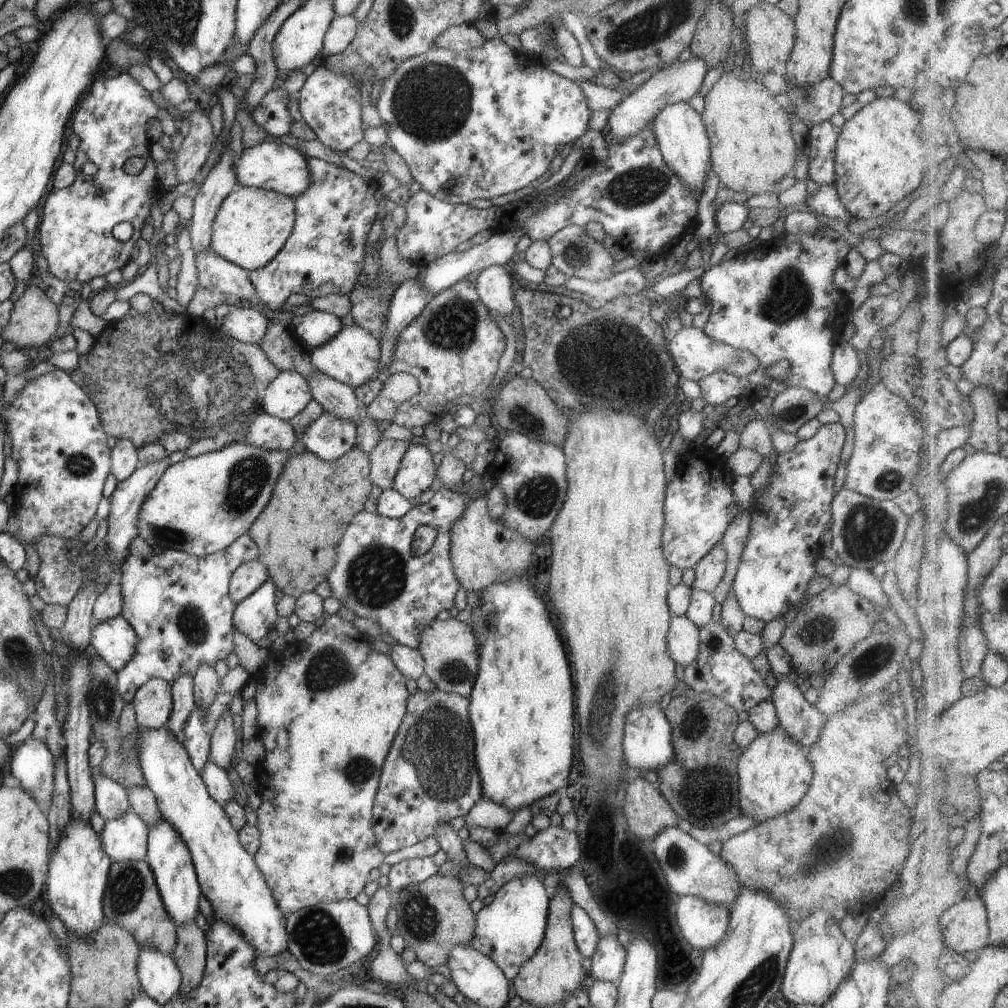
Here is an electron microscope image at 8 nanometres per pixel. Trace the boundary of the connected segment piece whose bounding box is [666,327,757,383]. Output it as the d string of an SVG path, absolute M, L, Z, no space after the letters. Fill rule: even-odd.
M681 328L679 332L667 334L666 350L673 360L676 372L682 379L689 379L697 383L699 378L703 378L713 370L723 370L733 376L747 376L757 368L757 358L745 350L731 348L727 344L715 342L709 339L702 330L697 328Z

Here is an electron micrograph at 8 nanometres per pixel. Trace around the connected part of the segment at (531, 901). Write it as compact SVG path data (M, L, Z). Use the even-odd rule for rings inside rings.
M519 874L495 892L493 900L474 914L473 938L470 948L493 960L508 980L513 979L521 964L539 948L546 928L549 898L539 876Z

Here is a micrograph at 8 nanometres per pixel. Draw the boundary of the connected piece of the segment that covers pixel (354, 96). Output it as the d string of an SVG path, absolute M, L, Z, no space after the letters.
M316 64L315 70L305 78L301 90L295 95L299 104L302 122L315 134L323 146L346 152L363 139L364 125L361 122L361 96L357 84L349 76L339 76L329 72L322 64Z

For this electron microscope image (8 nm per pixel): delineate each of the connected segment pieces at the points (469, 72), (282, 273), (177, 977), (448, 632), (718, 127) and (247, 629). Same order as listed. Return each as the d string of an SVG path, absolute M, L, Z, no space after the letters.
M498 35L491 40L482 42L479 48L465 48L461 52L452 52L445 48L431 47L428 52L403 60L381 82L381 89L375 98L374 108L380 122L378 126L381 126L387 134L387 143L403 158L411 177L421 187L420 190L435 196L437 200L452 204L469 203L478 198L489 200L528 186L548 170L549 163L556 154L557 146L572 143L585 134L587 122L592 114L589 104L587 104L587 98L577 82L553 74L536 57L522 51L511 50Z
M309 158L306 161L309 172L309 186L303 188L294 197L294 226L285 244L272 260L265 266L249 271L248 280L257 292L257 298L269 308L270 312L277 312L287 296L293 293L303 294L313 299L327 294L348 295L353 289L357 276L362 272L363 257L365 256L365 242L372 222L378 212L377 200L374 193L378 190L378 182L359 178L353 172L318 160Z
M139 947L135 972L144 994L160 1006L180 988L181 974L175 960L155 948Z
M451 617L448 620L431 620L429 624L425 624L425 628L419 634L419 644L417 650L421 654L423 660L423 673L435 685L435 689L447 694L457 694L463 697L469 697L471 688L475 683L477 675L477 644L475 636L471 632L468 624L458 622Z
M726 68L703 96L703 100L700 118L709 142L710 168L719 179L719 184L734 191L747 192L750 196L771 190L776 192L775 183L785 176L792 175L799 150L791 137L787 113L774 101L773 94L759 80L750 78L743 82Z
M267 578L255 592L235 605L232 626L257 643L274 627L277 618L275 611L275 584Z

